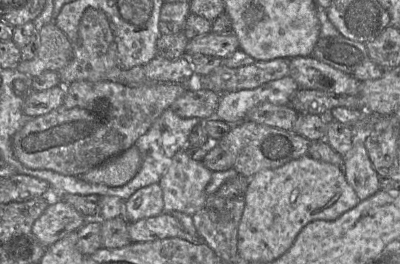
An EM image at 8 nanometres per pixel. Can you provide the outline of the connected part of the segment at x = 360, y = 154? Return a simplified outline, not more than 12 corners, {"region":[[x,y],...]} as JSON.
{"region":[[362,140],[343,156],[342,169],[360,201],[380,190]]}

